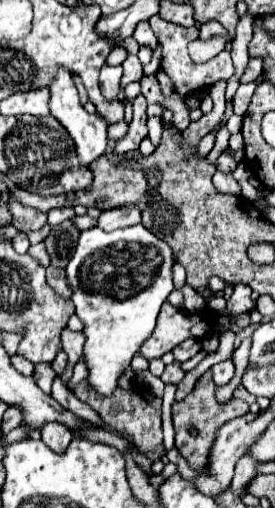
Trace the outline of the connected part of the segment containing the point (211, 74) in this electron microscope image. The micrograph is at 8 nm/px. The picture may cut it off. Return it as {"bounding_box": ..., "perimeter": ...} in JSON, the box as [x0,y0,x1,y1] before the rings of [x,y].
{"bounding_box":[150,16,234,96],"perimeter":[[[152,16],[150,18],[150,26],[152,26],[154,34],[158,36],[158,42],[162,44],[162,68],[170,76],[174,92],[178,92],[180,96],[188,96],[188,94],[192,94],[196,90],[204,90],[204,88],[212,86],[214,82],[218,82],[218,80],[228,80],[234,74],[234,66],[232,66],[228,50],[222,50],[218,56],[214,56],[212,60],[208,60],[204,64],[196,64],[196,62],[190,60],[190,56],[188,56],[188,44],[194,38],[200,36],[200,30],[196,26],[182,28],[178,24],[170,24],[170,22],[162,20],[160,16]]]}

